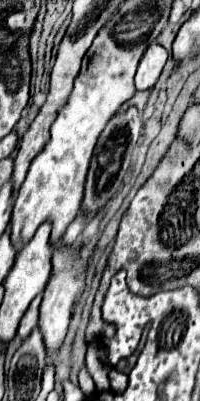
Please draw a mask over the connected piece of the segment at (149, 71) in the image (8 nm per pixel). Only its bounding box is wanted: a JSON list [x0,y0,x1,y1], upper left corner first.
[135,42,167,90]

